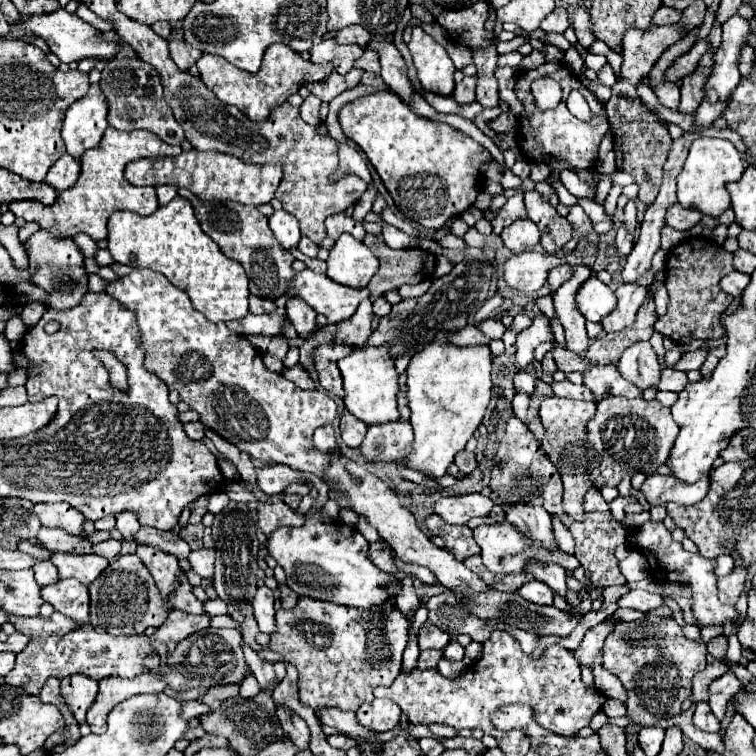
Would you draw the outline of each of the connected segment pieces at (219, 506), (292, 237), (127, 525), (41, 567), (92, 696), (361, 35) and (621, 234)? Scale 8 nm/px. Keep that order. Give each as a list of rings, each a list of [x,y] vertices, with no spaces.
[[[216,492],[210,496],[208,502],[208,512],[216,515],[222,512],[230,502],[229,497],[225,492]]]
[[[278,210],[278,212],[274,212],[270,216],[270,230],[274,232],[274,236],[280,242],[280,246],[286,248],[286,250],[298,246],[298,242],[300,242],[298,222],[286,210]]]
[[[122,512],[118,518],[116,518],[116,530],[122,534],[124,540],[128,542],[136,542],[134,536],[136,532],[140,530],[140,524],[136,520],[136,516],[132,512]]]
[[[38,560],[34,564],[34,574],[36,574],[36,582],[40,586],[48,586],[58,580],[58,572],[54,570],[54,564],[50,560]]]
[[[72,674],[72,676],[62,680],[60,694],[62,694],[64,702],[68,704],[68,708],[72,710],[74,718],[78,720],[78,724],[82,724],[84,718],[86,718],[86,710],[96,700],[98,682],[88,678],[88,676],[84,676],[84,674]]]
[[[346,26],[334,34],[334,42],[338,44],[358,44],[364,48],[364,44],[370,40],[370,34],[362,26]]]
[[[622,225],[620,228],[622,229],[618,229],[616,235],[617,250],[620,254],[622,254],[622,256],[628,256],[632,251],[634,242],[631,235],[629,235],[629,233],[624,230],[625,226]]]

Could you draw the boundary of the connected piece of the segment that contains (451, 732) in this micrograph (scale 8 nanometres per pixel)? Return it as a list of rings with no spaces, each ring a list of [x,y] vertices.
[[[437,723],[430,724],[429,729],[435,736],[441,736],[446,738],[454,738],[459,734],[459,732],[454,728]]]

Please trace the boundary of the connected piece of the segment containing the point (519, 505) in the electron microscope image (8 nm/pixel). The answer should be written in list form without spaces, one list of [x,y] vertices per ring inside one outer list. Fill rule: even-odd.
[[[516,502],[516,504],[502,504],[506,512],[506,520],[522,528],[530,538],[542,542],[544,548],[556,546],[554,534],[552,534],[552,522],[550,514],[542,506],[532,506],[526,502]]]

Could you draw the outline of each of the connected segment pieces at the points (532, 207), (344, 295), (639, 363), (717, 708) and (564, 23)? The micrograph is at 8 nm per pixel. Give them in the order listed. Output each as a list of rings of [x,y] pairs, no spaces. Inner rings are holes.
[[[532,190],[524,194],[524,204],[528,218],[540,228],[542,248],[546,252],[560,252],[572,238],[572,228],[564,216],[556,212],[556,208],[542,198],[540,192]]]
[[[302,270],[288,284],[288,296],[296,296],[306,300],[318,314],[324,314],[330,324],[338,324],[350,318],[358,304],[368,298],[368,288],[350,288],[340,286],[330,280],[326,274],[316,274],[312,270]]]
[[[636,342],[622,352],[618,362],[620,374],[636,384],[640,390],[648,386],[656,386],[660,380],[660,362],[658,354],[650,346],[650,342]]]
[[[726,672],[724,676],[720,676],[718,680],[714,680],[710,684],[710,708],[714,712],[714,716],[722,722],[724,720],[724,712],[726,712],[726,704],[728,700],[742,690],[742,684],[738,682],[738,678],[732,672]]]
[[[554,8],[544,20],[542,20],[542,30],[544,32],[564,32],[566,28],[570,26],[570,20],[568,20],[568,12],[564,8]]]

